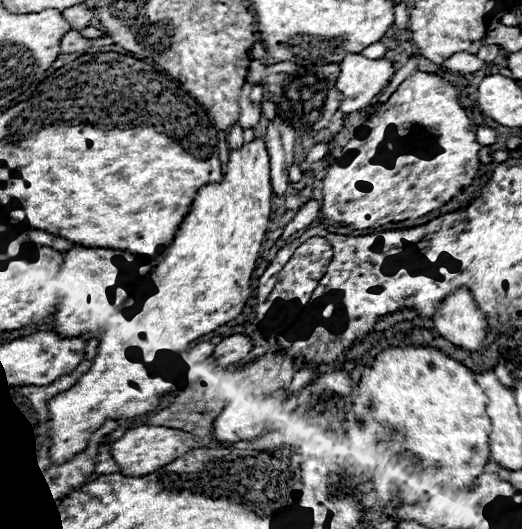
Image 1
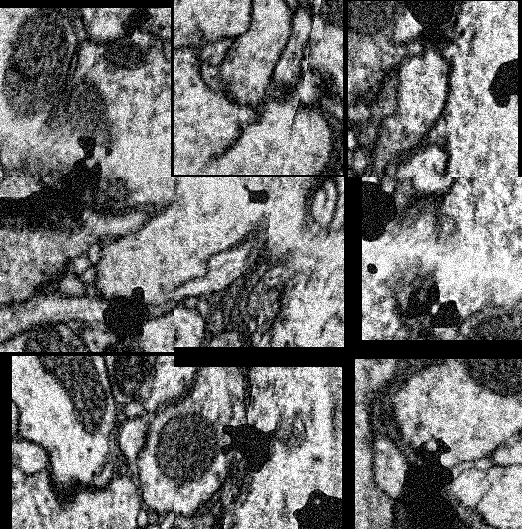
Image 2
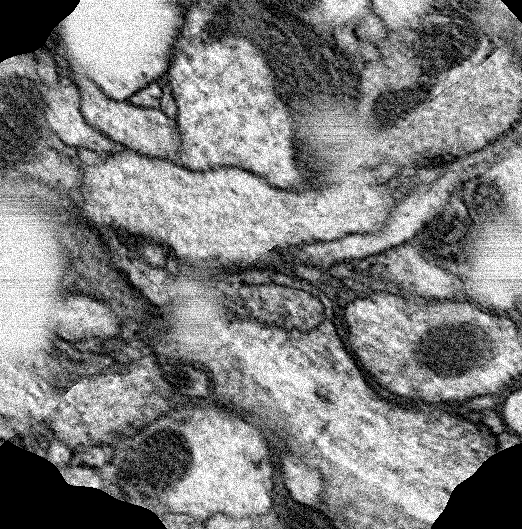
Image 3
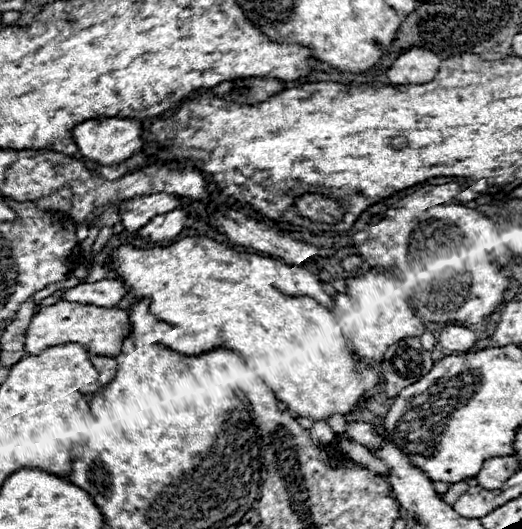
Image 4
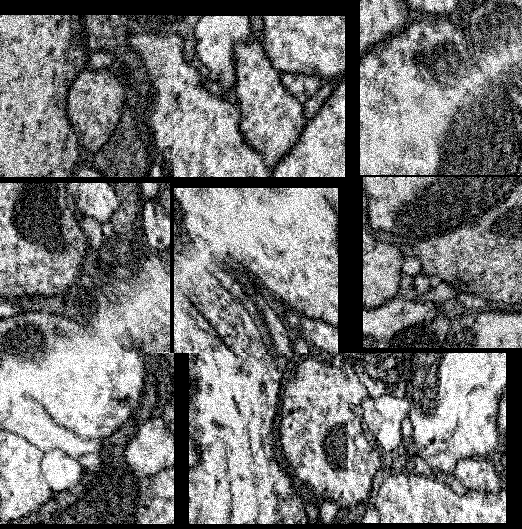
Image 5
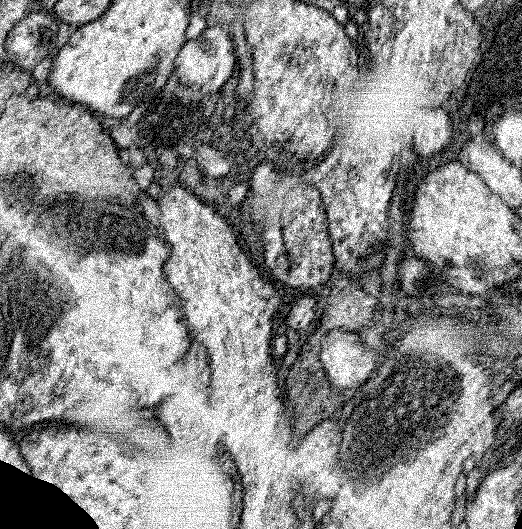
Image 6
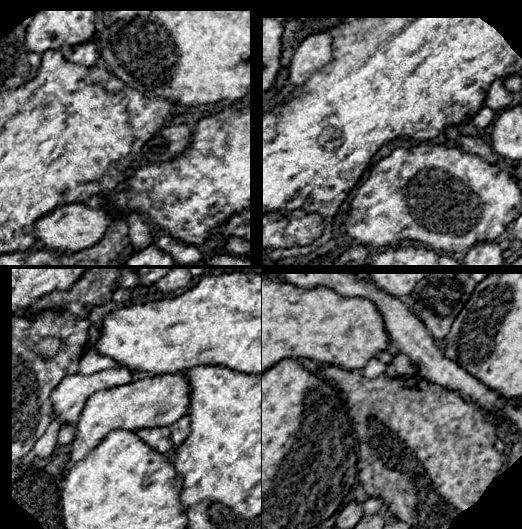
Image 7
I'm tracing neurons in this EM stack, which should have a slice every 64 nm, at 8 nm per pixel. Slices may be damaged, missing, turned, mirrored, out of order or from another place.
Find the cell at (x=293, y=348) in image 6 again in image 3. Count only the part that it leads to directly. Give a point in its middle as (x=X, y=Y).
(x=121, y=258)

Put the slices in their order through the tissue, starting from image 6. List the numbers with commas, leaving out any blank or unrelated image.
6, 1, 5, 3, 7, 2, 4

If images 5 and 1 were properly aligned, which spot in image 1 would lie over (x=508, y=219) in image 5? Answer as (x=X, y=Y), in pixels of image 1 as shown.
(x=159, y=48)

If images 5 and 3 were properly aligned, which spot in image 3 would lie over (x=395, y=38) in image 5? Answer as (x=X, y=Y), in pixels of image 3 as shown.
(x=183, y=30)

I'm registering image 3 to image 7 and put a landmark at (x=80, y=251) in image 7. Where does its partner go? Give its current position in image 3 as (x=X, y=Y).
(x=82, y=289)

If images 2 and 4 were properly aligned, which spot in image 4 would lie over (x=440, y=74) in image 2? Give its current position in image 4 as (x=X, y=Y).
(x=12, y=163)

